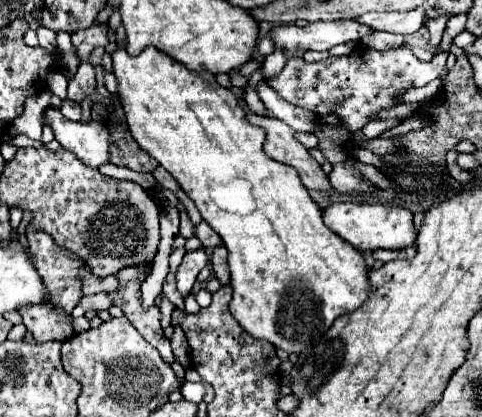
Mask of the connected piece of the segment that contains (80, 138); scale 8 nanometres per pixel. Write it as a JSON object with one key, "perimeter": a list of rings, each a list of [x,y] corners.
{"perimeter":[[[47,109],[45,123],[51,125],[61,147],[75,153],[87,167],[99,169],[101,165],[109,163],[111,135],[105,123],[75,123],[65,119],[59,109]]]}

